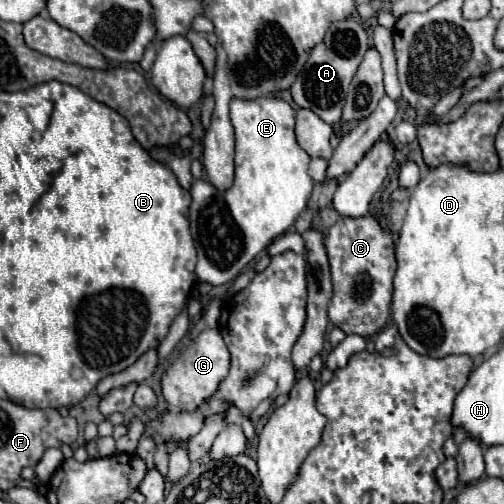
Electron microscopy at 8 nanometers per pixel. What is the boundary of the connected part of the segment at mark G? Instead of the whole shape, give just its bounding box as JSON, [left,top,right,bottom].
[161,329,229,411]

